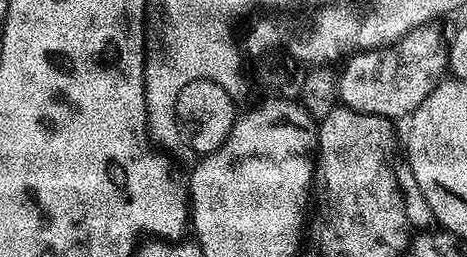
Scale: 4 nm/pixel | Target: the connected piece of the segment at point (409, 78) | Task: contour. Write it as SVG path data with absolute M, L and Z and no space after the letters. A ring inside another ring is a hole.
M439 24L423 25L410 31L394 45L386 49L365 49L357 51L343 62L344 70L339 70L338 84L340 86L339 104L346 109L362 111L370 115L378 115L389 119L396 117L411 118L412 112L430 95L432 88L445 76L448 67L448 46L446 37L440 34Z

